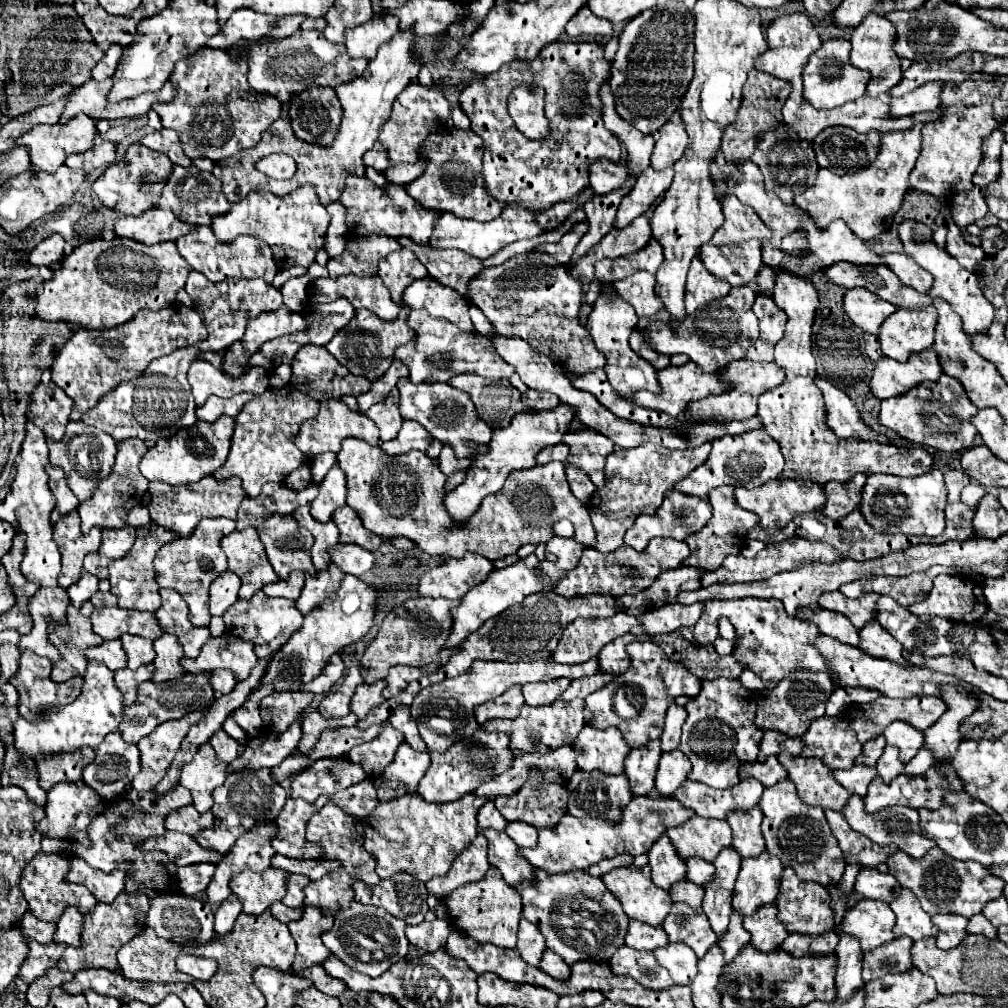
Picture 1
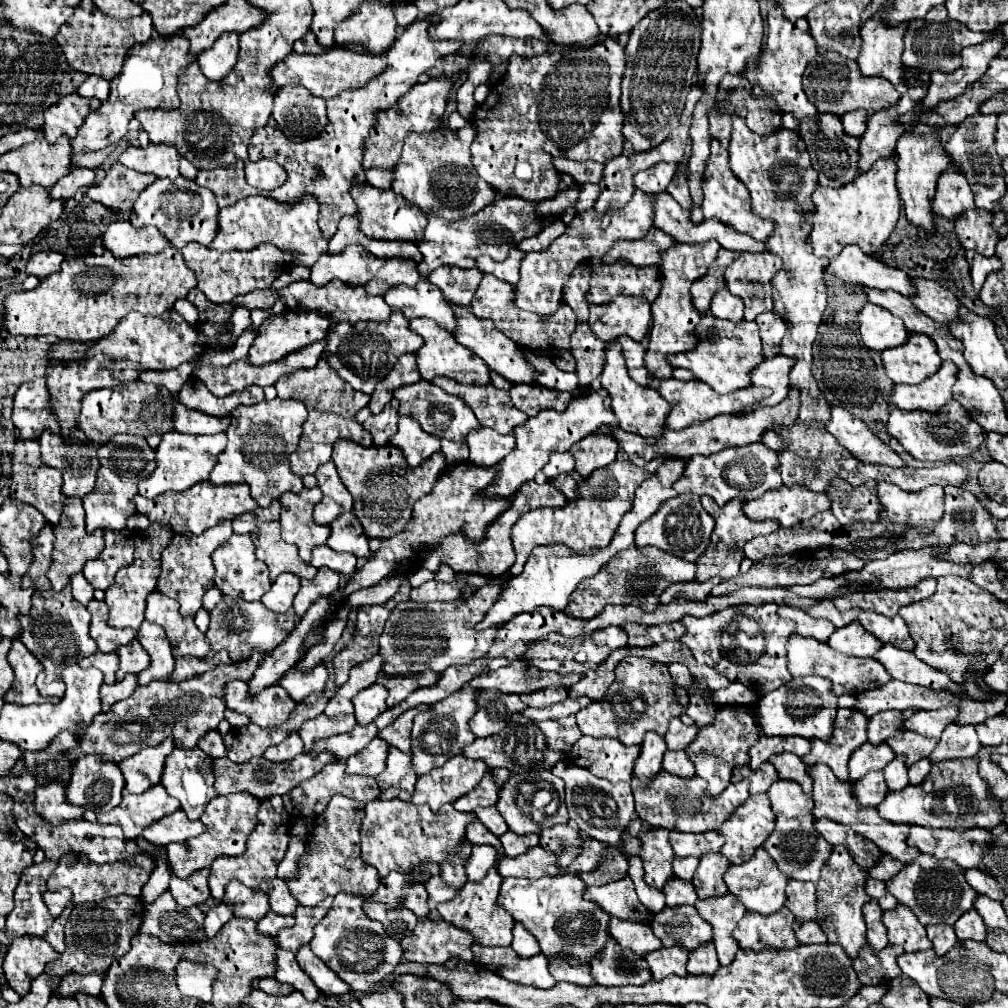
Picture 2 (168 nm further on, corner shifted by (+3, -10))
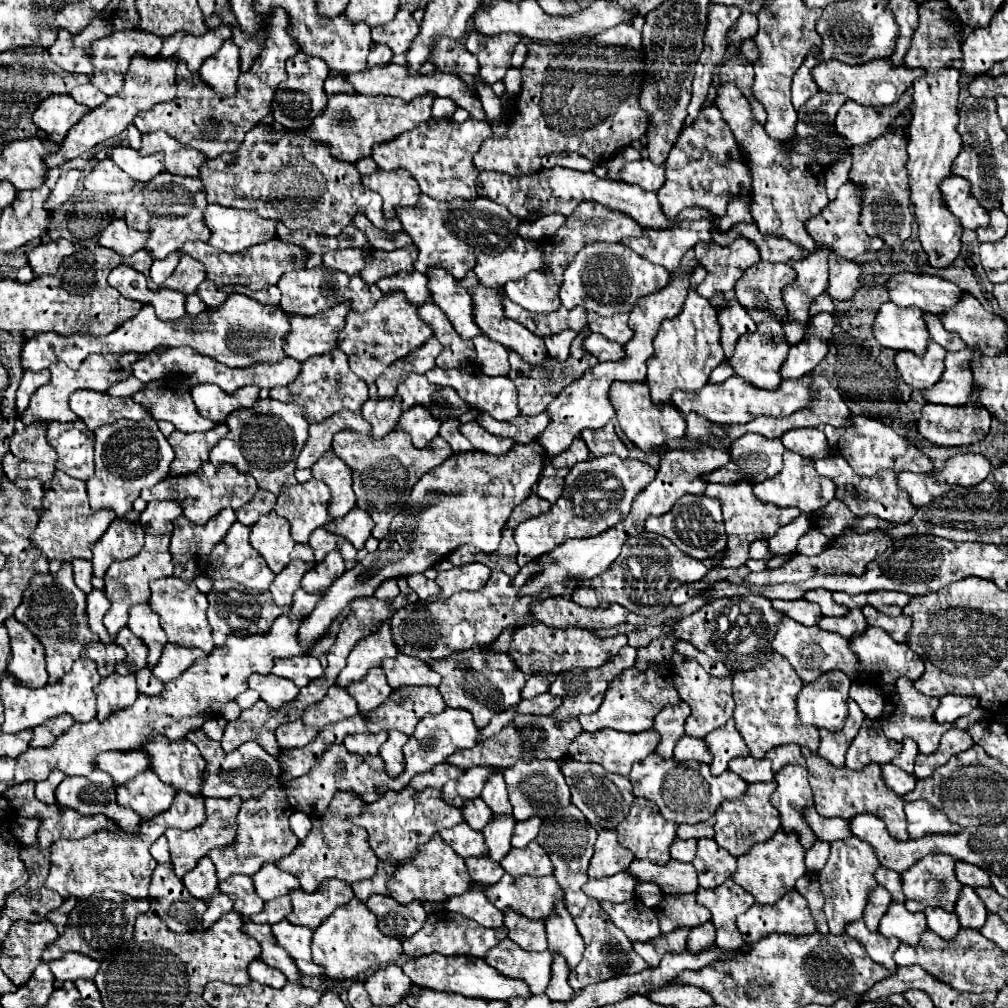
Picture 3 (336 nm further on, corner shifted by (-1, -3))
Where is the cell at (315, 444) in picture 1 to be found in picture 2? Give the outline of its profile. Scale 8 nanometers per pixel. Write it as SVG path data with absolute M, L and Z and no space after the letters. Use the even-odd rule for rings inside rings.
M309 411L309 419L303 427L303 435L299 441L297 451L289 457L291 461L291 471L299 477L303 475L311 475L313 471L317 471L319 465L327 463L331 459L331 451L333 451L333 443L337 439L351 439L363 447L371 447L371 433L365 431L361 427L361 423L357 423L355 419L345 419L337 413L327 413L327 411Z

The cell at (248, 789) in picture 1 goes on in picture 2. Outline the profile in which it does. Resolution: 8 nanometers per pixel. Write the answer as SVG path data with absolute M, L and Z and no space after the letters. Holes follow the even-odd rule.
M233 793L233 795L225 795L225 797L215 797L209 801L201 821L205 823L205 833L201 833L199 837L187 839L183 843L169 843L167 849L167 857L169 857L169 865L171 865L171 873L175 877L189 877L193 871L197 869L205 869L213 863L215 857L221 855L243 855L245 851L245 841L249 837L249 833L253 831L255 821L255 813L259 809L261 801L249 793Z

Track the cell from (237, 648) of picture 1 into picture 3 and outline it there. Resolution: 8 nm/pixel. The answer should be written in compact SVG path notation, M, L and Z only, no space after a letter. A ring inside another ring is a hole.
M167 644L157 668L153 668L153 674L161 682L171 682L177 676L181 676L181 672L185 672L185 668L189 668L193 662L197 662L205 656L207 654L203 654L197 648L177 648L173 644Z

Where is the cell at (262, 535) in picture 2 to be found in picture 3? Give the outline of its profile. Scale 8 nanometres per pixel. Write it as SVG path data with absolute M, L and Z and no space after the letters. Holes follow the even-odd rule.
M275 512L263 514L255 526L251 526L251 546L265 558L267 566L279 574L289 562L293 560L303 560L303 562L315 562L313 550L307 544L297 544L291 536L289 536L289 522L281 516L277 516Z

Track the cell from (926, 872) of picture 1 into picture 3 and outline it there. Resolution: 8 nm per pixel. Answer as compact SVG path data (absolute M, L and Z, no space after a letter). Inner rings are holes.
M929 854L921 858L917 864L913 864L909 870L901 874L903 880L903 894L905 894L905 906L911 912L923 912L929 906L943 908L947 912L955 910L957 898L963 890L963 884L955 876L955 858L949 854Z

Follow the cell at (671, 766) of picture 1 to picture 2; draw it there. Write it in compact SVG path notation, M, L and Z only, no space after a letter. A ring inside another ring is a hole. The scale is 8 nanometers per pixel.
M667 751L665 759L663 759L663 769L679 775L679 777L693 777L693 763L689 763L689 757L685 755L685 751Z

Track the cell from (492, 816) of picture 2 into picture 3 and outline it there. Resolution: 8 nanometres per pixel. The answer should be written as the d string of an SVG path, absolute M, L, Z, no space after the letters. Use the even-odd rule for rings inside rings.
M497 772L493 774L483 792L481 792L481 800L493 810L493 814L511 814L511 802L507 798L507 790L505 790L505 780L503 774Z

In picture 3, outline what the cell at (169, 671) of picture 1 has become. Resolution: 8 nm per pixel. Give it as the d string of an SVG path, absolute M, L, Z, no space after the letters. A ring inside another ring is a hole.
M137 604L131 608L127 626L135 636L139 636L149 646L147 666L155 668L159 664L159 658L161 658L165 644L169 642L165 636L165 630L161 628L159 616L151 612L149 604Z

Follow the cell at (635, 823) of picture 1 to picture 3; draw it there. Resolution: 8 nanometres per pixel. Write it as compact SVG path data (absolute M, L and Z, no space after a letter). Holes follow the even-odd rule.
M535 840L521 850L511 848L511 852L501 860L501 866L511 876L551 876L553 874L553 864L549 862L549 856Z

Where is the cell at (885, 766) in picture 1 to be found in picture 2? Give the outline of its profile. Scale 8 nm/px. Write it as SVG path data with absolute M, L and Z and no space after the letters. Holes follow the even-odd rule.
M897 755L885 769L885 781L889 785L891 791L899 791L903 787L909 785L909 779L907 779L907 765L905 765L905 755Z

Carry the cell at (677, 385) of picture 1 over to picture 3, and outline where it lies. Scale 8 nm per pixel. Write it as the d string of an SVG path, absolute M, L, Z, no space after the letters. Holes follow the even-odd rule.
M731 376L723 384L705 384L697 392L677 390L677 392L673 392L671 400L683 416L693 412L697 416L707 418L711 424L723 424L723 422L745 424L761 414L787 416L787 414L793 414L797 410L809 406L809 378L805 376L801 380L783 380L779 384L779 388L775 388L775 390L761 390L761 388L753 388L749 382L741 380L739 376Z

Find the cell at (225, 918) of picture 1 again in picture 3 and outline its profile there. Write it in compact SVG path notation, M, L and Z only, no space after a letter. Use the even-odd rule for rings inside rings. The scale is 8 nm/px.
M217 892L211 900L209 900L209 908L203 916L203 928L209 928L213 926L225 912L233 910L233 898L231 896L225 896L221 892Z

